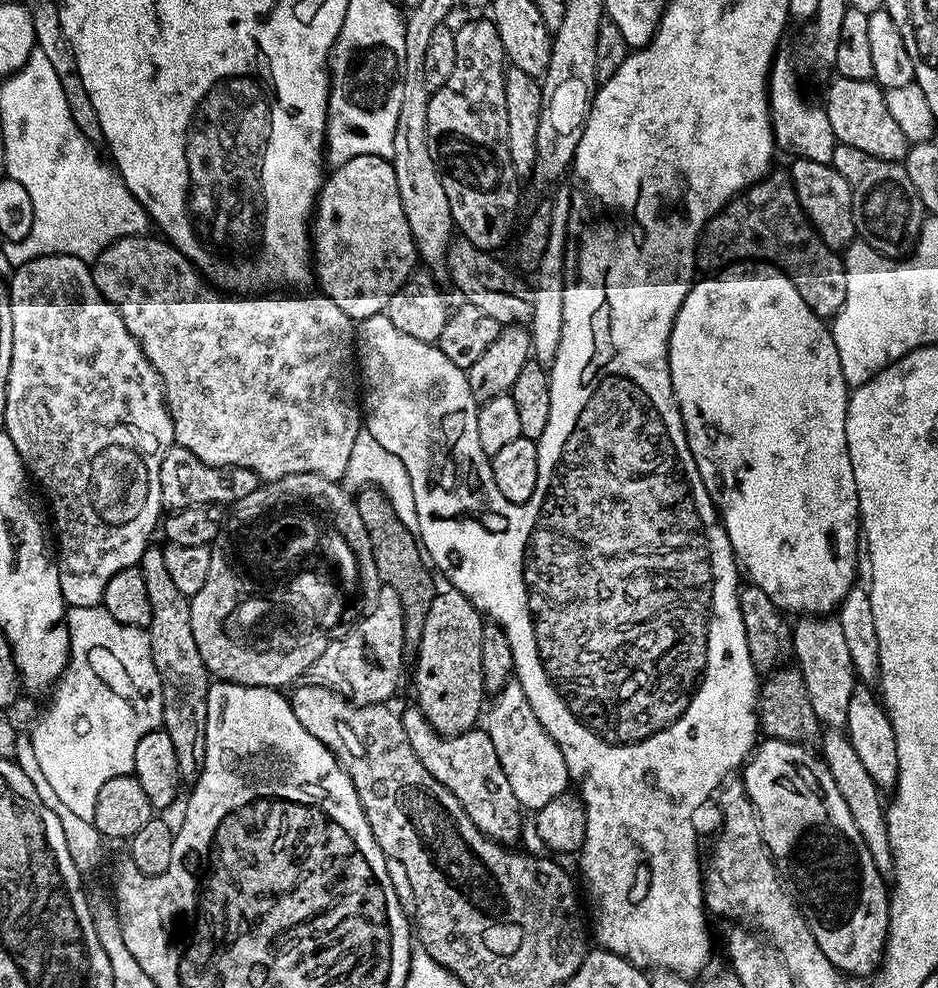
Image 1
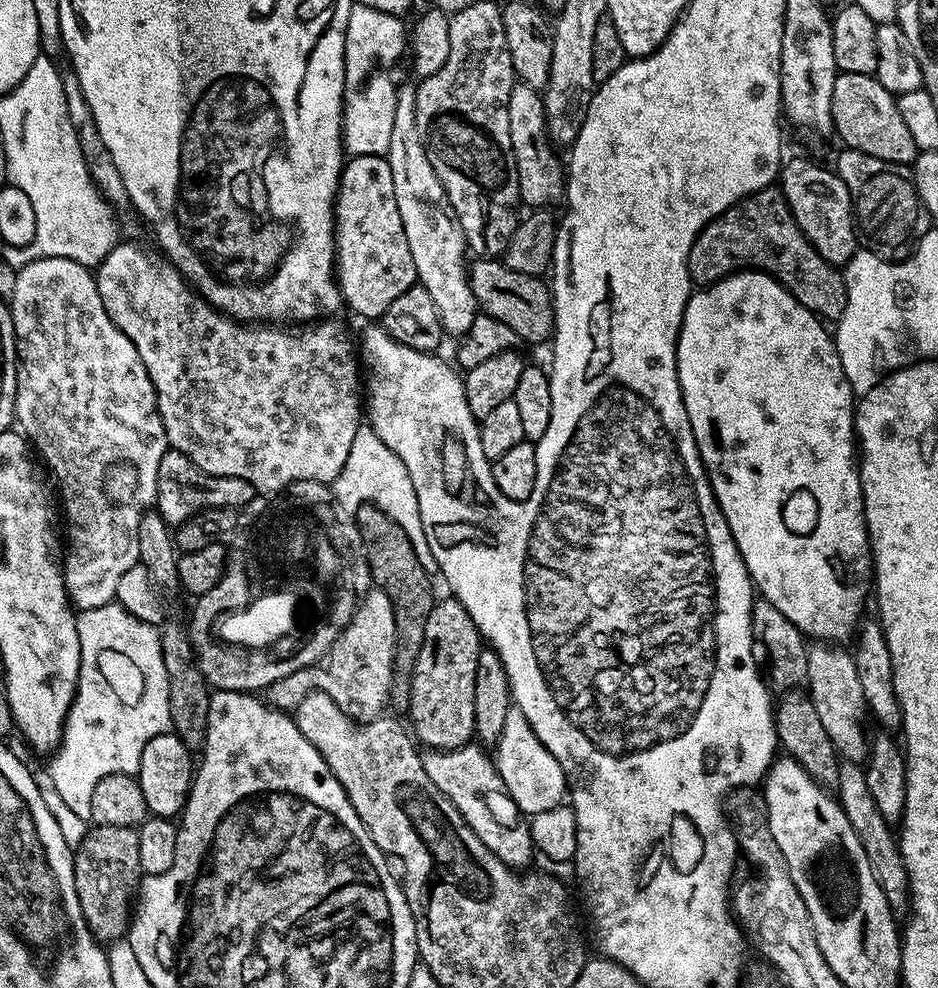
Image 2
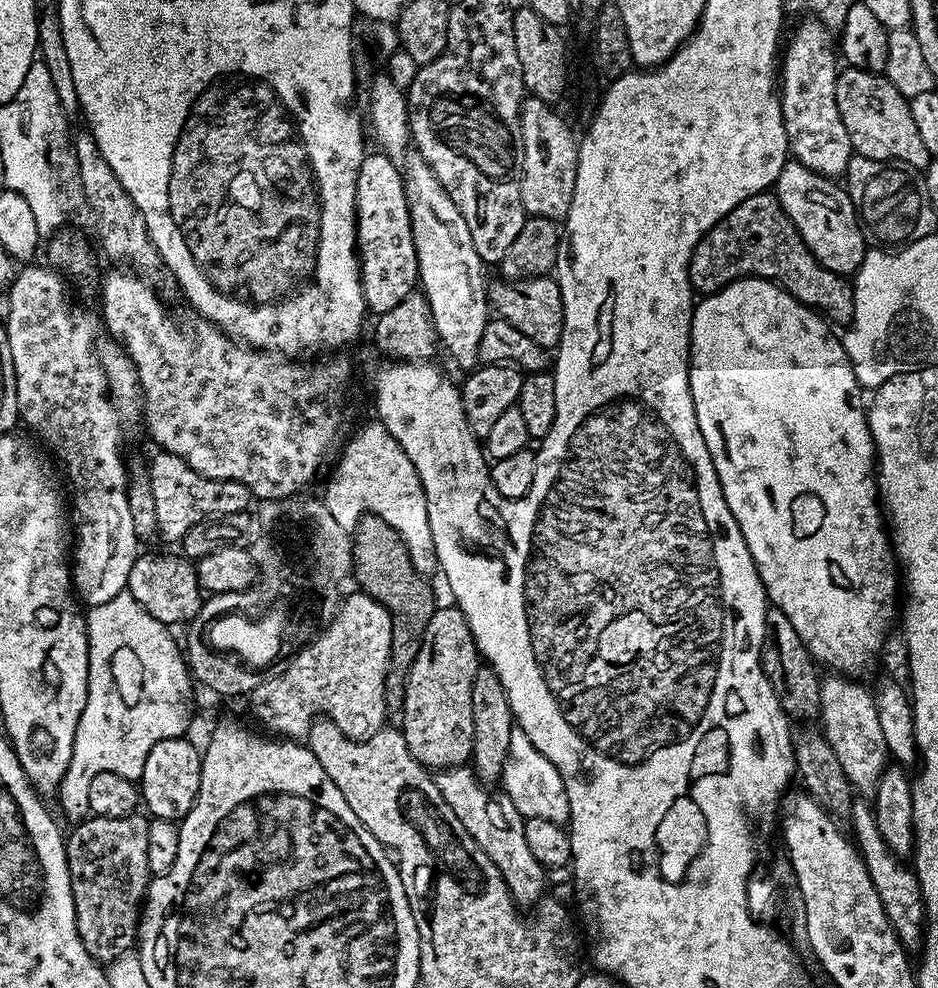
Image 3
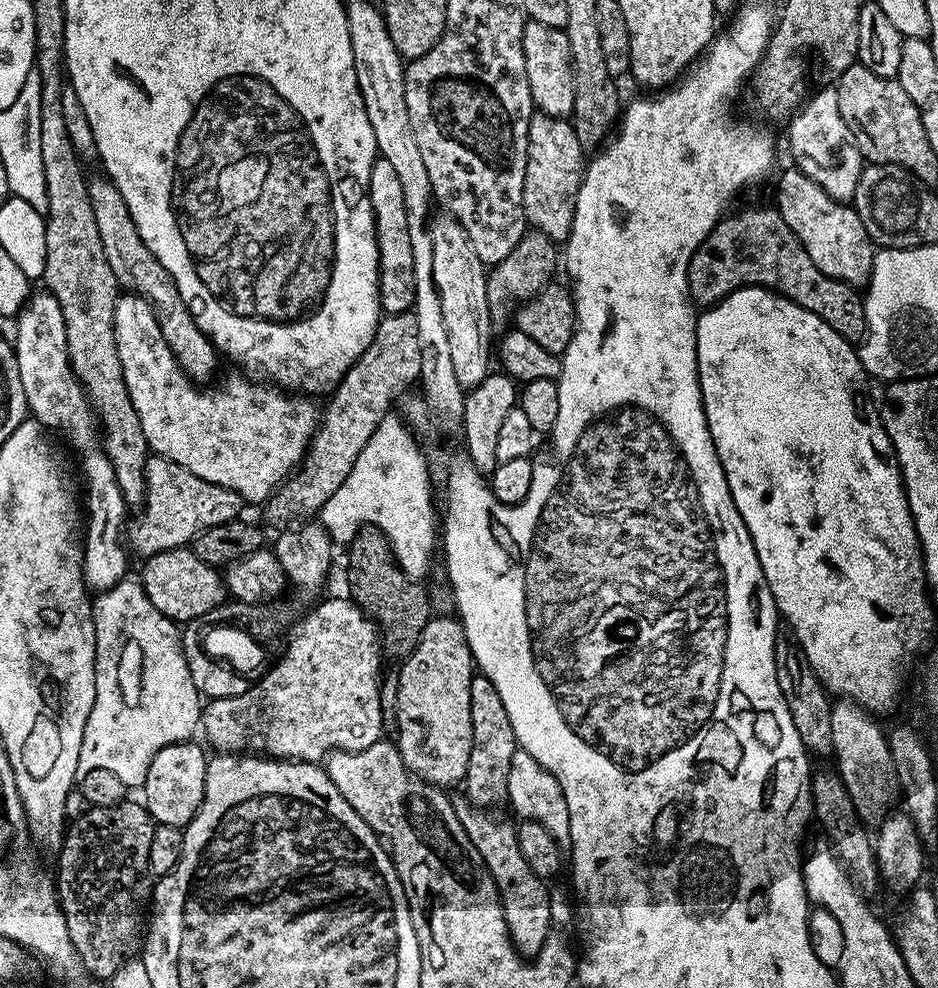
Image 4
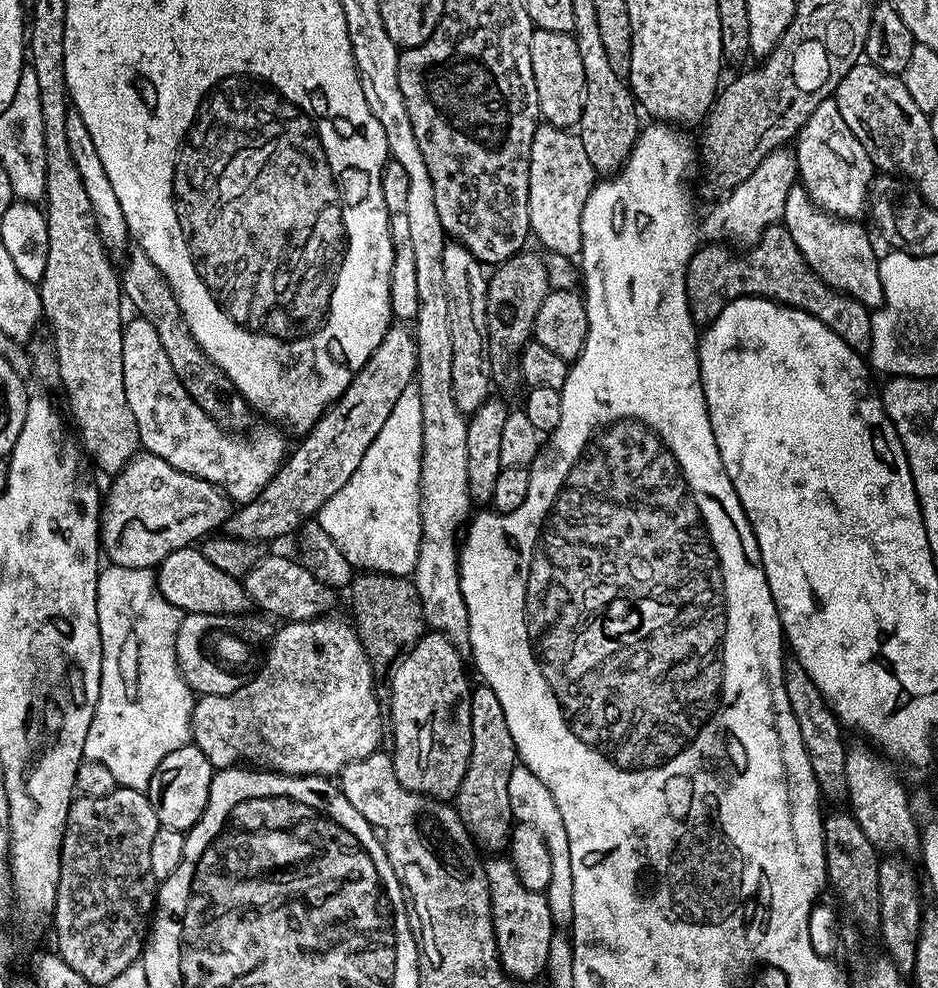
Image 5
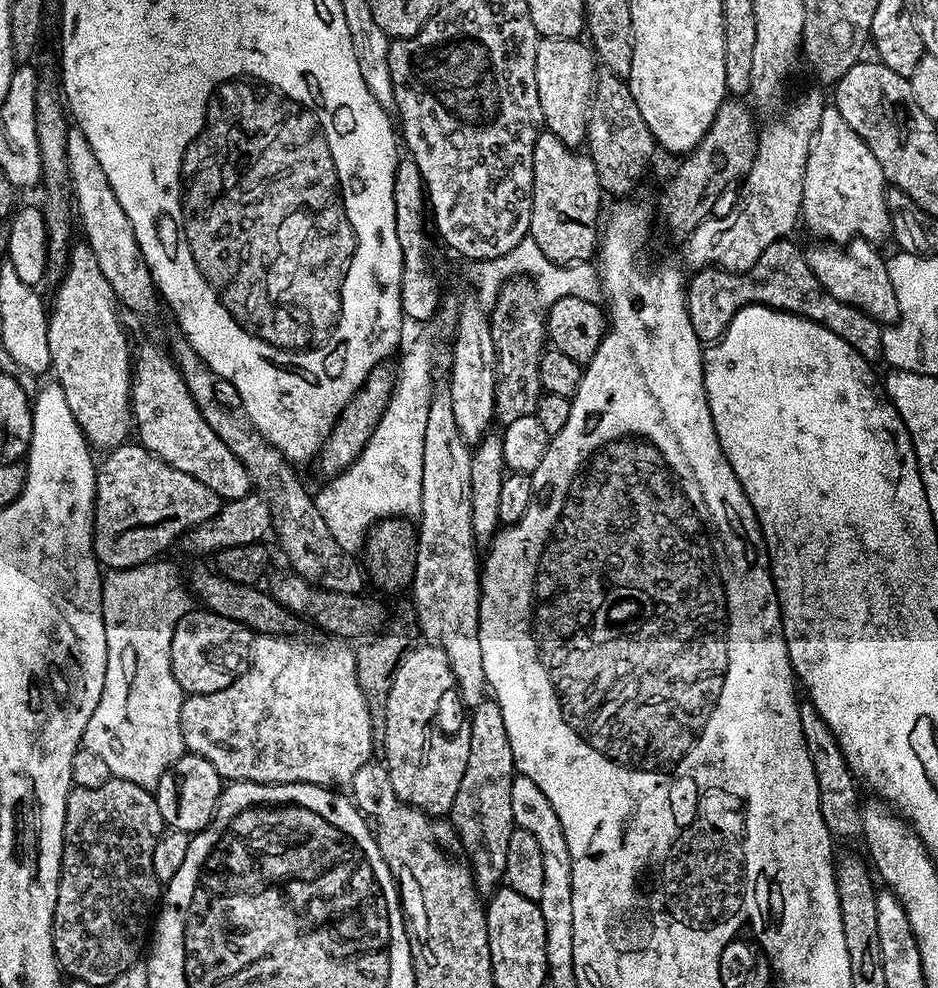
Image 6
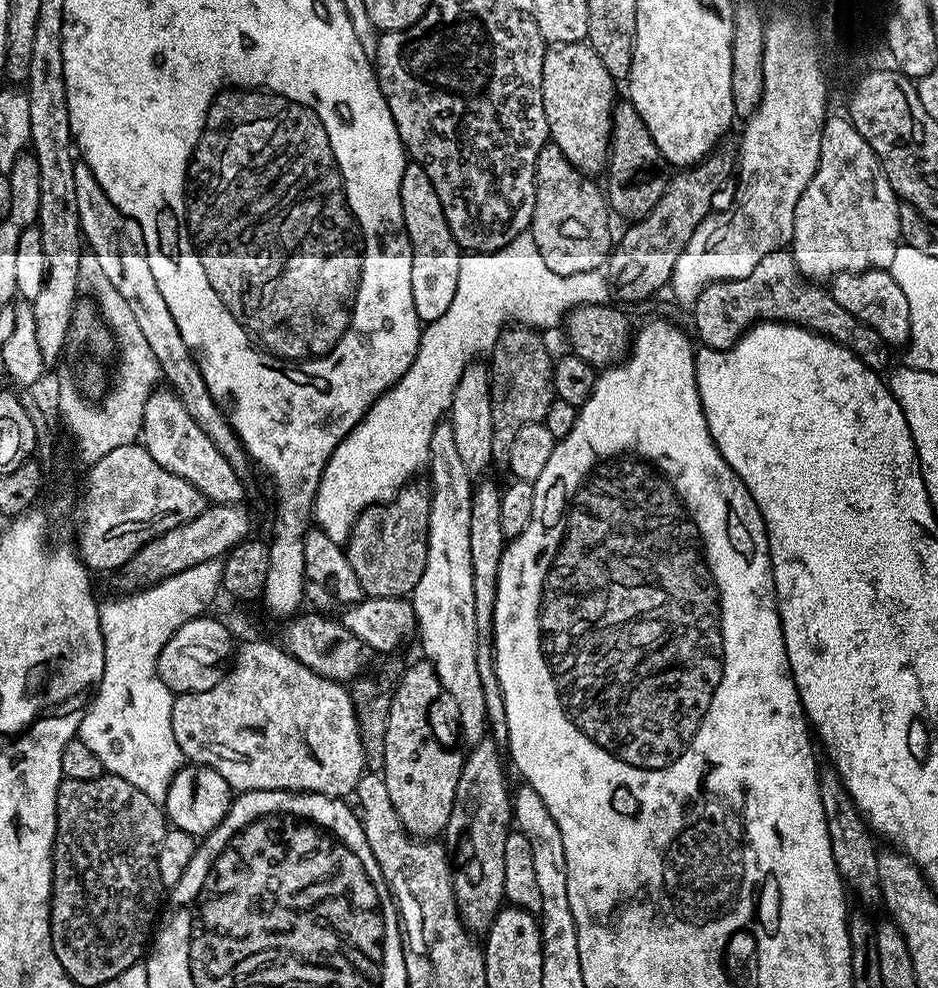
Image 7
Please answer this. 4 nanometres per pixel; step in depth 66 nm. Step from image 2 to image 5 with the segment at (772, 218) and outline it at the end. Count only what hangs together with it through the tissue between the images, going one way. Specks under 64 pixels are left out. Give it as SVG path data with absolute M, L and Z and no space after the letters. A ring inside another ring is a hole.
M773 226L761 234L747 250L733 250L720 242L708 242L697 247L686 266L686 298L692 321L707 326L730 302L743 296L761 296L809 312L818 322L830 326L850 350L861 354L872 351L872 312L845 292L831 288L802 258L802 250L794 246L794 238L783 227Z

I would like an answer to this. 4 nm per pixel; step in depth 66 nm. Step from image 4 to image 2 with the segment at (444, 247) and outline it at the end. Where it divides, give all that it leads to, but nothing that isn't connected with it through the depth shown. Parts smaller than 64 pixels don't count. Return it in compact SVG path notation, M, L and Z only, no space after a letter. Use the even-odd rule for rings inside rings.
M415 83L399 85L386 159L390 174L394 174L394 198L398 201L398 214L402 214L406 242L410 242L410 258L414 258L418 283L434 298L441 329L453 338L462 337L478 315L474 290L470 290L468 281L470 249L454 206L424 148L416 113Z

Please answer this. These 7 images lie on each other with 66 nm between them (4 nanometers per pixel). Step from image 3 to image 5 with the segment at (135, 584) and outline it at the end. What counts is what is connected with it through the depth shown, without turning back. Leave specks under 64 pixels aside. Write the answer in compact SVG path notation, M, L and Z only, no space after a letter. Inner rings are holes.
M189 546L182 550L174 550L155 569L156 584L160 587L160 593L181 613L187 614L214 614L215 616L244 616L247 608L253 607L252 599L246 594L243 583L237 577L225 574L218 570L212 563L204 557L203 551L199 547Z

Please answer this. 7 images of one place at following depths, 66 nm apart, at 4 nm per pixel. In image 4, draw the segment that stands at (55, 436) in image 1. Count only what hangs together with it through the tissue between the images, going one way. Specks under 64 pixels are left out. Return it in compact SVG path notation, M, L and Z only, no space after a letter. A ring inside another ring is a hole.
M40 290L37 296L36 293L29 295L28 303L24 305L16 322L14 347L18 374L22 374L22 390L26 390L28 411L45 429L52 431L53 428L61 432L80 451L80 472L84 475L82 492L86 497L84 582L93 593L99 594L107 588L113 588L119 580L125 579L127 573L124 571L128 568L129 553L122 539L126 528L126 505L118 490L114 466L110 466L110 458L103 447L98 446L98 421L92 405L88 403L84 387L72 373L72 363L68 361L66 326L58 300L47 290Z

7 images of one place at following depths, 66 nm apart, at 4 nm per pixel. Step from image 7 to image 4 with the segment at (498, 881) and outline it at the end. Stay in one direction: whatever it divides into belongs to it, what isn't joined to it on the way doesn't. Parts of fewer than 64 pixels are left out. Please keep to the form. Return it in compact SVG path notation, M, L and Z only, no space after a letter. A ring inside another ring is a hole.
M483 674L473 675L470 682L470 726L472 727L472 749L470 766L462 781L468 800L477 808L495 809L495 804L504 804L508 798L508 779L514 754L518 750L514 726L506 715L506 706L498 698L498 690L490 678Z

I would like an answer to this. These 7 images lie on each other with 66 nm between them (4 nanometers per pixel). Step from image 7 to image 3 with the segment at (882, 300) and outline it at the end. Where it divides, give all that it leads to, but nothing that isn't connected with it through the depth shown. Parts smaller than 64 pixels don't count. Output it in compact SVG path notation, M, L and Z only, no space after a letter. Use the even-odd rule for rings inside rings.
M792 158L778 174L774 195L782 210L786 210L790 222L794 222L796 233L802 238L802 242L806 242L810 254L814 254L814 258L818 258L818 262L826 266L826 270L848 278L862 266L866 237L864 229L860 227L854 202L849 198L848 189L843 183L837 182L833 177L818 174Z

